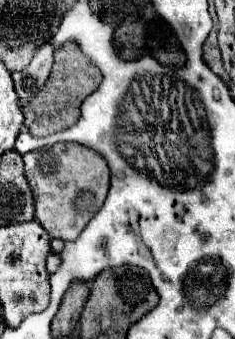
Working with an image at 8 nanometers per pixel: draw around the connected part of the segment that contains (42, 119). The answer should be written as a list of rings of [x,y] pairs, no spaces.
[[[73,41],[65,43],[61,49],[55,51],[55,63],[47,79],[47,85],[43,85],[43,89],[35,97],[31,97],[31,101],[23,107],[27,131],[31,135],[43,137],[71,127],[79,119],[81,103],[85,101],[87,95],[91,95],[99,87],[99,83],[101,83],[99,69],[95,69],[95,65],[87,61],[87,55],[81,53],[81,49],[73,45]]]

